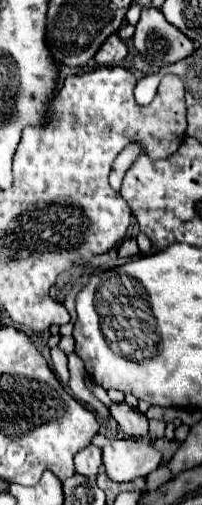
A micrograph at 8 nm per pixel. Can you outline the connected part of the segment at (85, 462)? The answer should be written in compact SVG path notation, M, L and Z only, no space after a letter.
M94 444L86 446L74 456L74 466L82 476L96 476L102 470L102 450Z

